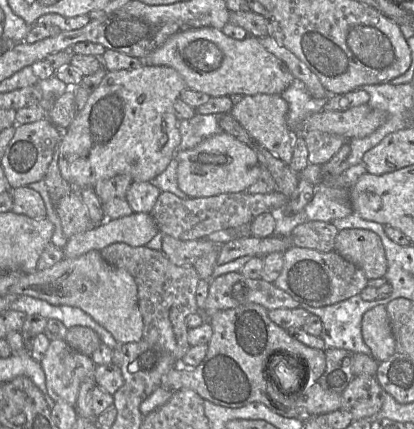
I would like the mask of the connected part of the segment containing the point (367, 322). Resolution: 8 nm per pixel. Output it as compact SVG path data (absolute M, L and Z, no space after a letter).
M377 305L363 314L361 334L371 350L372 357L378 363L387 360L396 352L395 339L385 305Z

